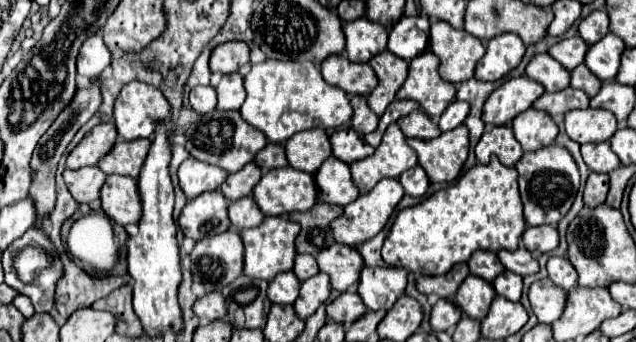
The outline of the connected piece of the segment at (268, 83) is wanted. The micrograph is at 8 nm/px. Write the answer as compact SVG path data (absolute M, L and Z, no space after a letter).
M267 59L253 65L245 75L245 89L247 99L239 111L243 119L263 131L271 143L285 143L291 135L305 129L335 129L353 115L347 95L327 85L321 79L319 67L313 63Z

